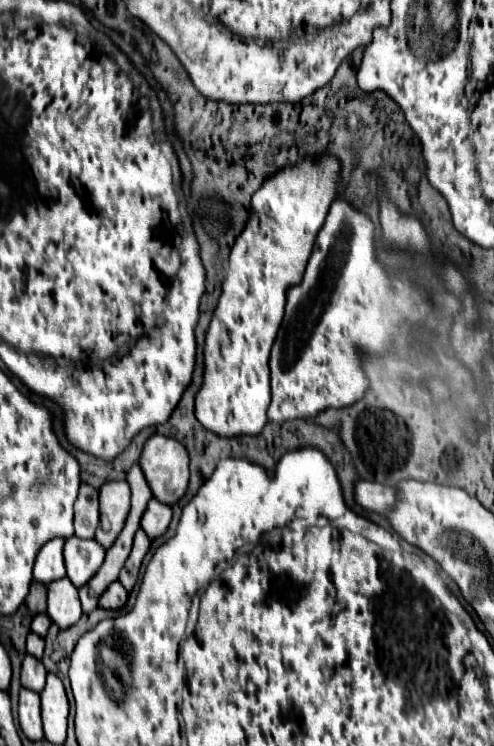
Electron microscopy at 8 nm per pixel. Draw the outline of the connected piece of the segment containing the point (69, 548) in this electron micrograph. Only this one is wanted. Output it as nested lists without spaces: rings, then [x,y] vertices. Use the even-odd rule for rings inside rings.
[[[76,536],[68,538],[64,544],[64,564],[70,582],[80,588],[98,572],[104,560],[104,548],[96,540],[80,540]]]

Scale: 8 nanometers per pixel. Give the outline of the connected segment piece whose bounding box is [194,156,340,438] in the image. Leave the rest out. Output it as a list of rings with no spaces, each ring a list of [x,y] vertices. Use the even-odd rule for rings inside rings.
[[[322,156],[318,162],[306,158],[302,164],[286,168],[276,176],[268,178],[254,194],[252,214],[256,216],[256,224],[246,224],[244,232],[236,238],[236,244],[232,246],[222,294],[204,336],[204,380],[194,398],[196,420],[200,420],[206,430],[222,438],[230,438],[234,434],[256,436],[268,422],[266,410],[270,406],[270,348],[284,316],[286,292],[302,280],[316,234],[322,228],[328,208],[334,200],[332,196],[336,194],[336,176],[340,176],[340,162],[336,160],[336,156]]]

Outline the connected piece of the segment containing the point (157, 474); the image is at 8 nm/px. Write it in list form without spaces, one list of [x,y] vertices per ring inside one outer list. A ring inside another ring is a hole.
[[[160,434],[148,438],[142,448],[138,464],[140,464],[140,470],[144,472],[144,478],[148,480],[148,488],[152,492],[152,498],[156,498],[158,502],[168,504],[168,506],[176,504],[188,488],[188,478],[190,478],[188,462],[190,462],[188,452],[178,440],[168,438],[168,436],[160,436]]]

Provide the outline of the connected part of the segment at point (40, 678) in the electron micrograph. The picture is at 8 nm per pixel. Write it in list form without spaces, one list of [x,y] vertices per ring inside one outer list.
[[[26,656],[22,662],[22,674],[20,674],[22,686],[34,692],[40,692],[44,688],[44,680],[46,680],[46,668],[40,660],[36,660],[34,656]]]

